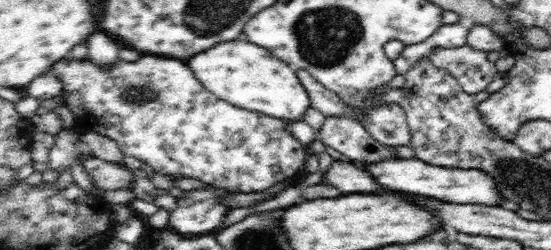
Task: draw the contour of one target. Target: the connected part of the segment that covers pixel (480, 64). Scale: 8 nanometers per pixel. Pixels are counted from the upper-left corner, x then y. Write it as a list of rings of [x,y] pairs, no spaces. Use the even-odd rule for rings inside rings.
[[[467,45],[455,49],[436,49],[429,59],[435,68],[454,77],[463,91],[469,94],[486,91],[498,73],[495,64],[487,60],[487,54]]]

